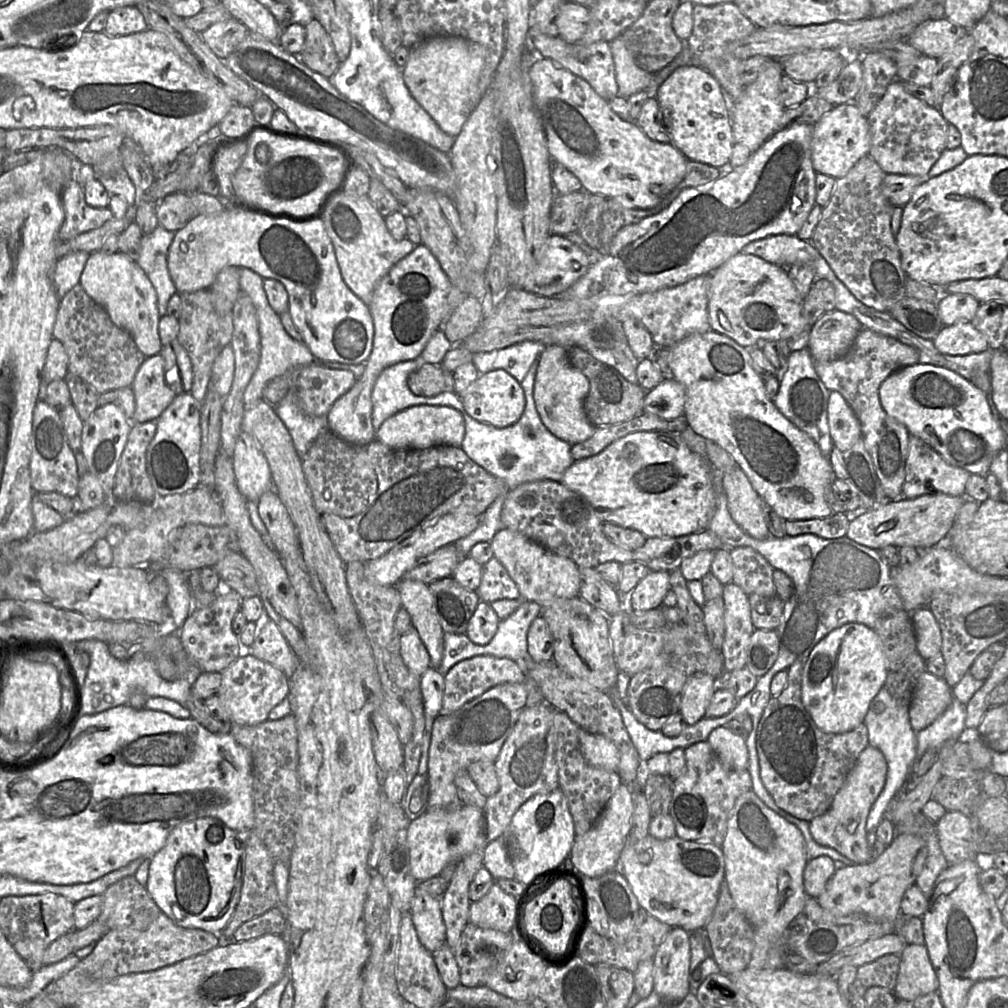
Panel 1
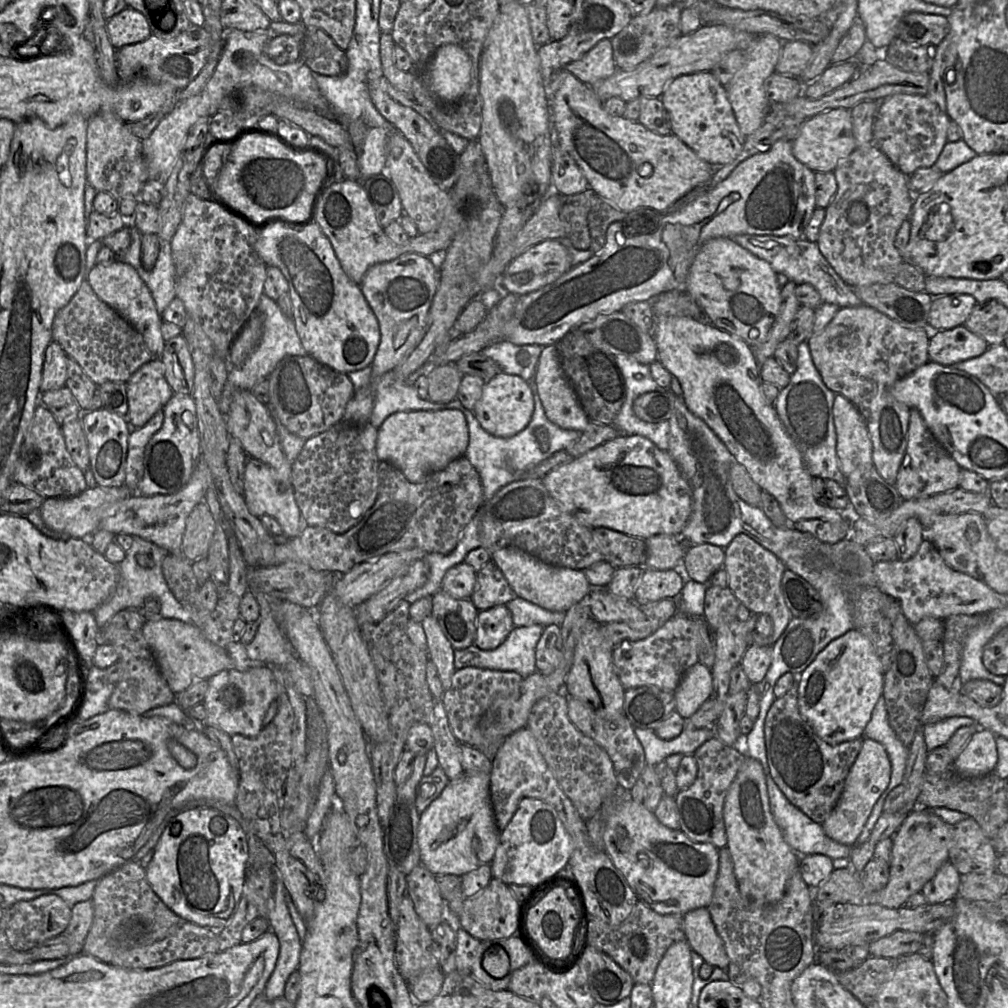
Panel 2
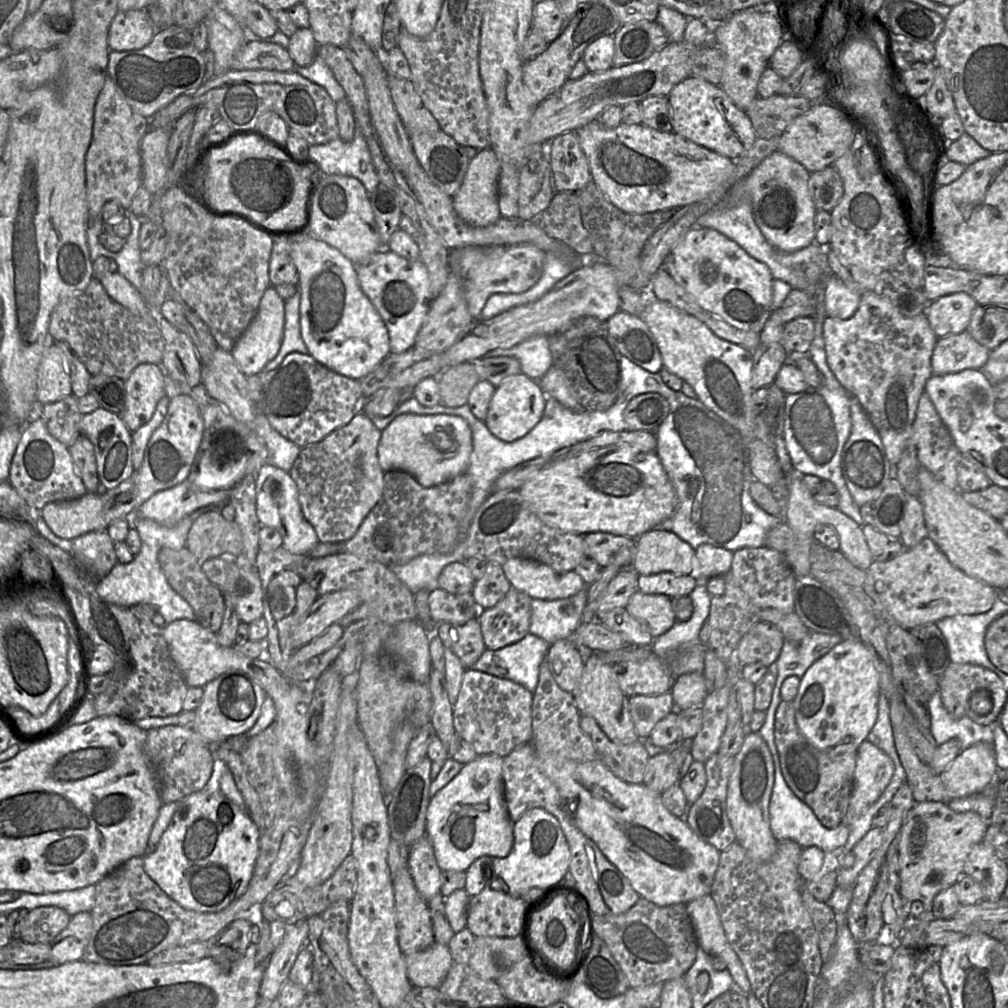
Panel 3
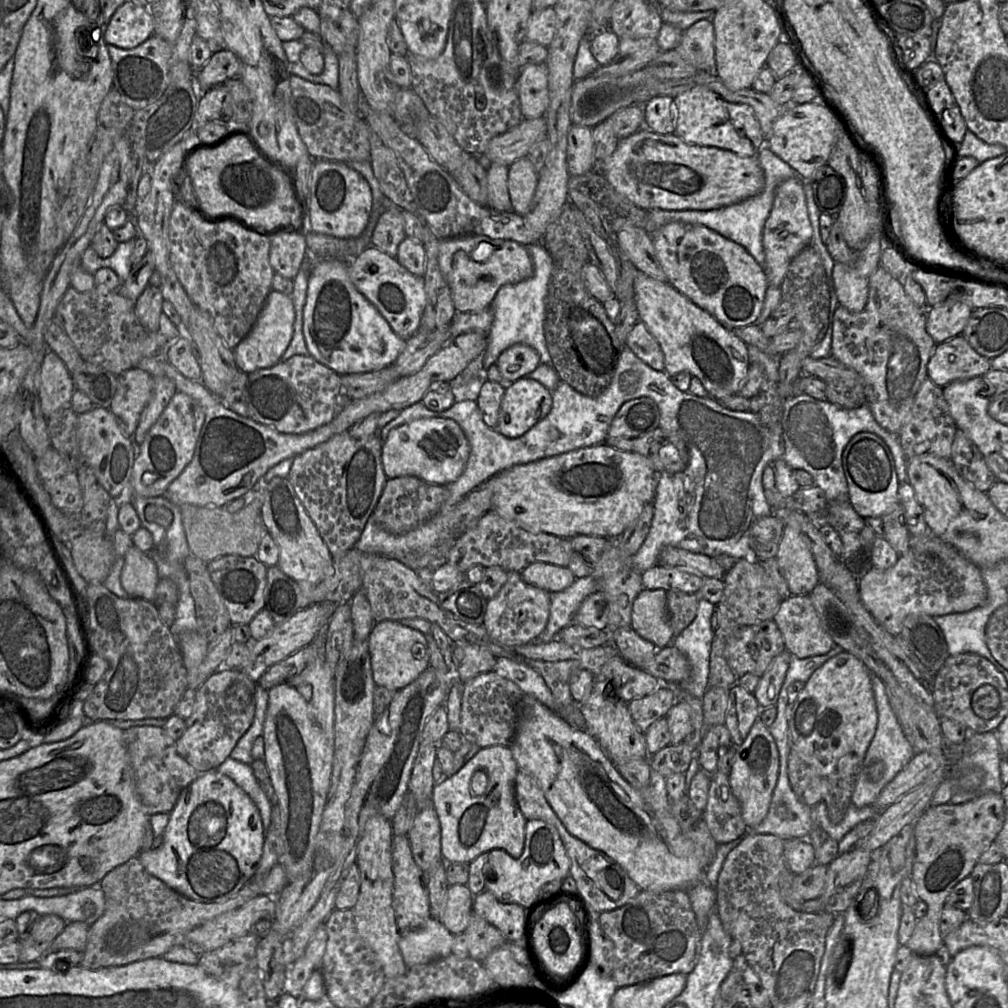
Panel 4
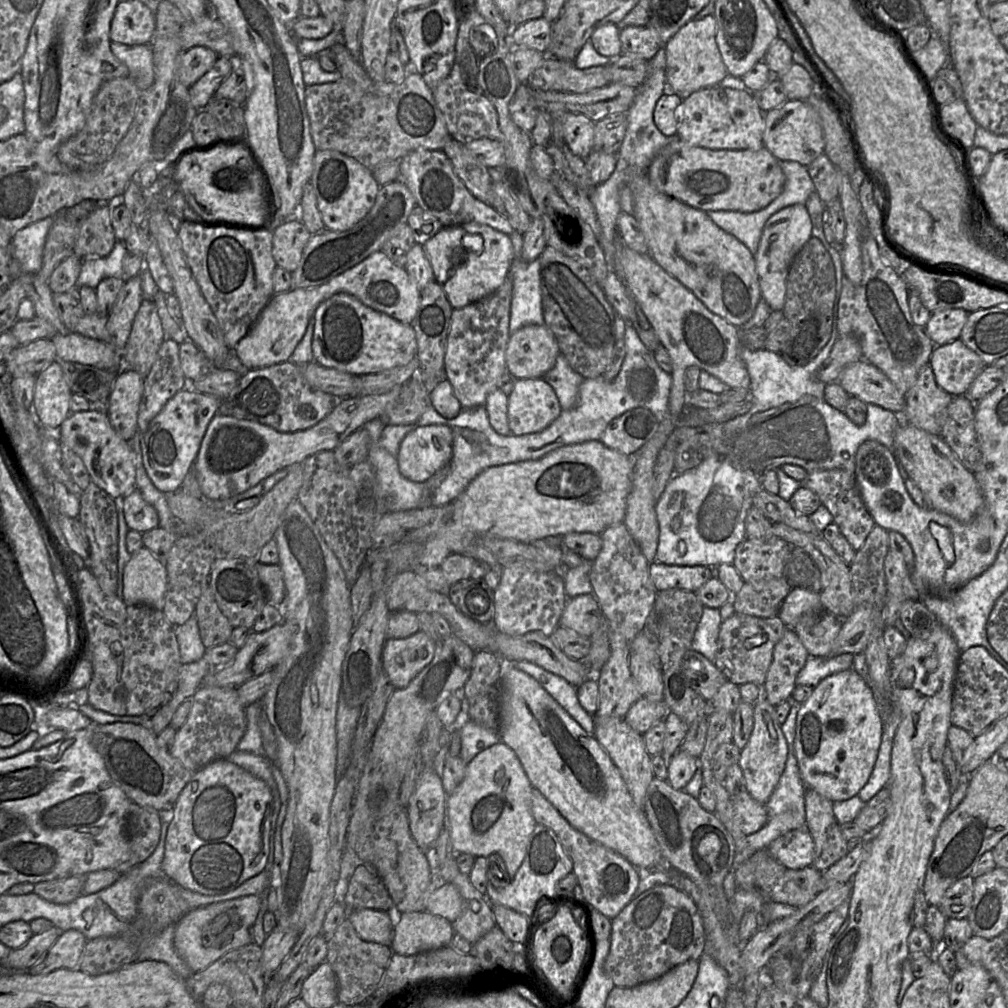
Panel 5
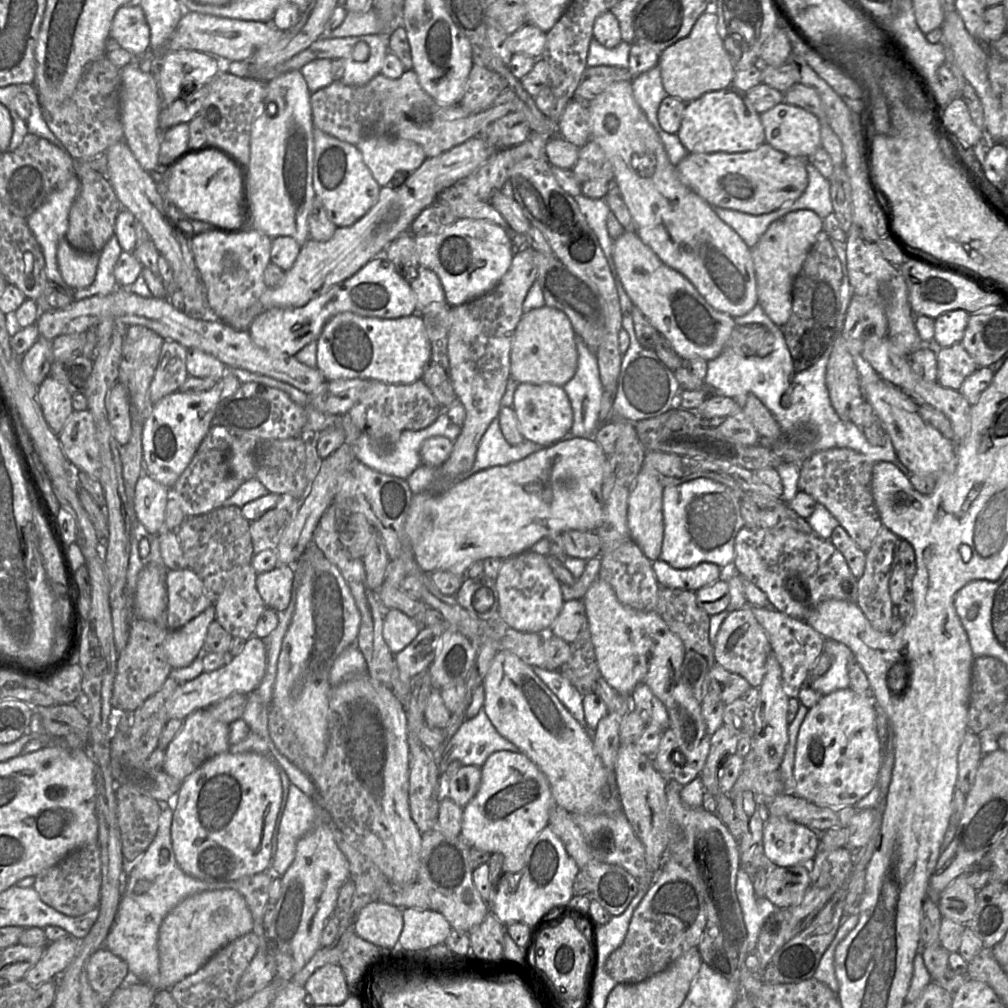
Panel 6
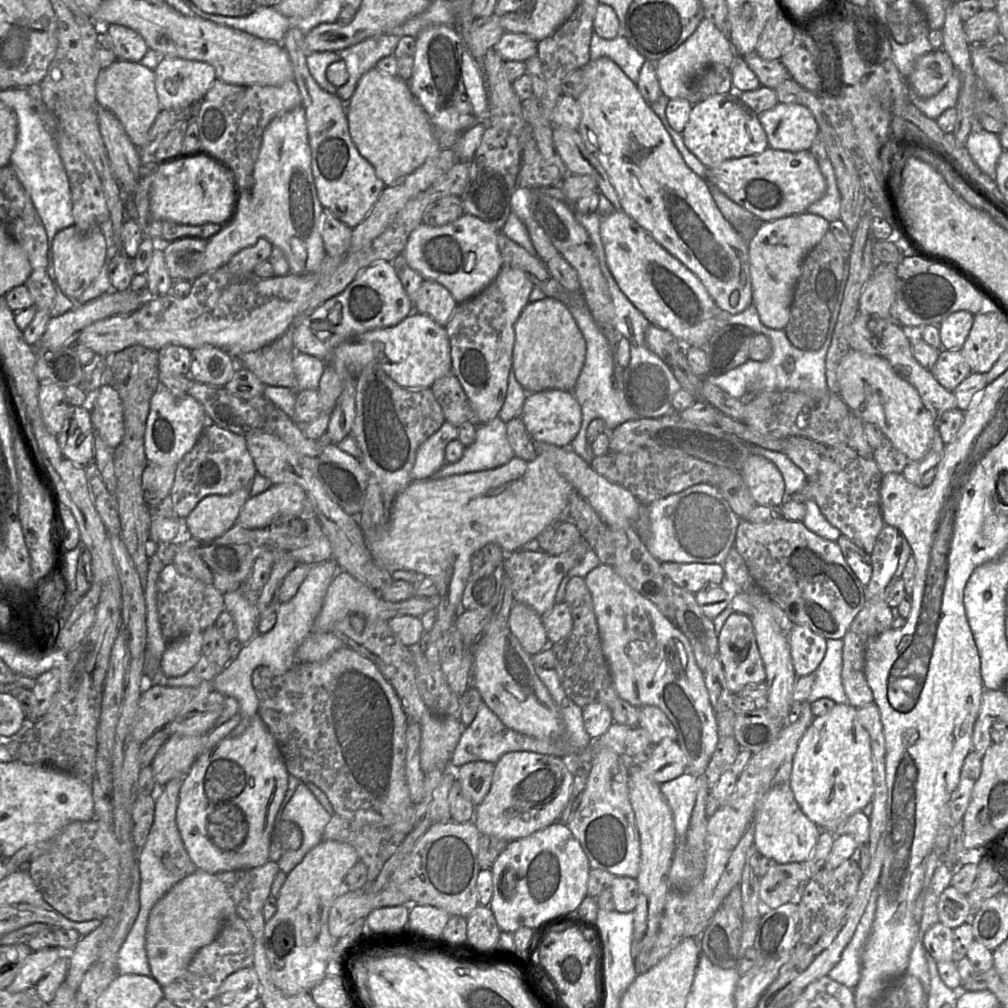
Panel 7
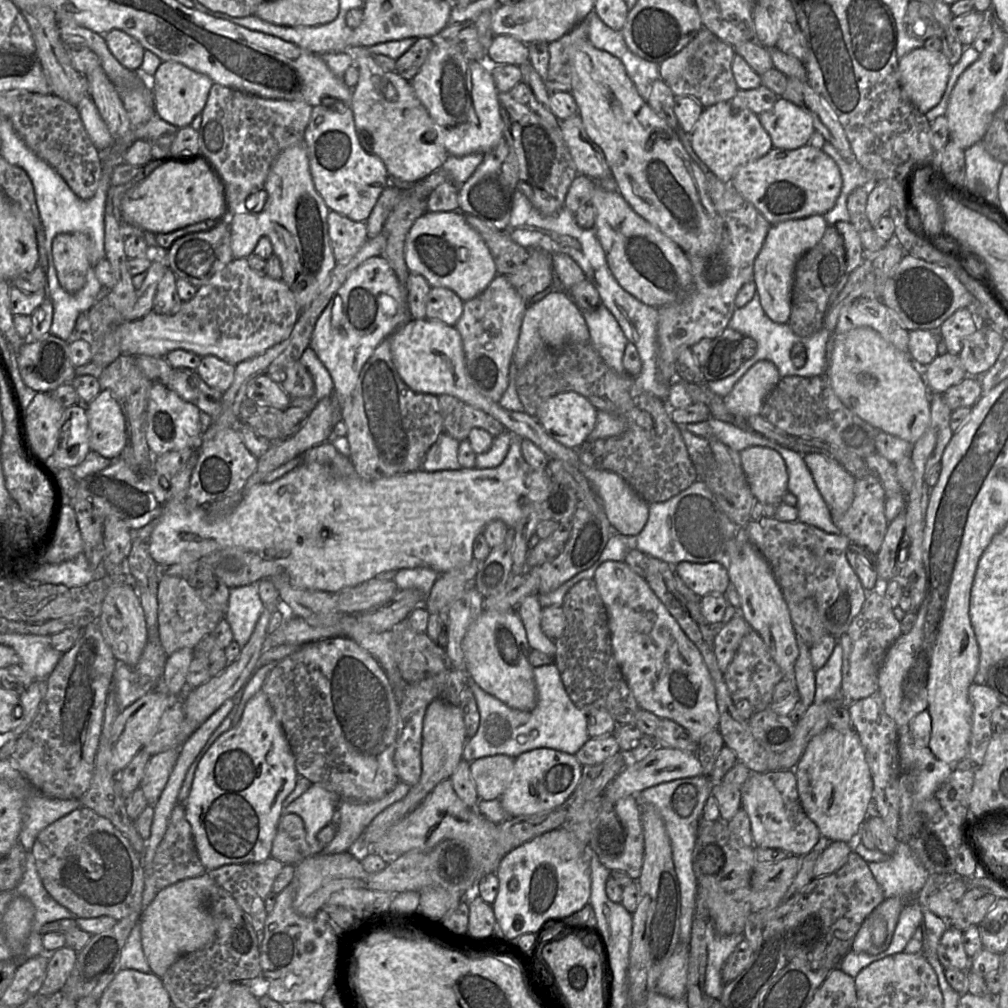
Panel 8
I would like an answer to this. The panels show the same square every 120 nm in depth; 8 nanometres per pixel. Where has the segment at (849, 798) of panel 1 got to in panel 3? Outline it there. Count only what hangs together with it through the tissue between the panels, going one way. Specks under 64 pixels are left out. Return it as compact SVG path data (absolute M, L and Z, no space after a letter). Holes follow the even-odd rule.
M868 739L864 740L858 749L852 793L842 823L853 825L883 794L894 771L893 760Z

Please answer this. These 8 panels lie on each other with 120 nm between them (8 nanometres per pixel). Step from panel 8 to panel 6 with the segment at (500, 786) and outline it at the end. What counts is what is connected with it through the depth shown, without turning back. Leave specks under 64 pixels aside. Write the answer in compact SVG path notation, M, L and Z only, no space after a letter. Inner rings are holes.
M462 766L448 781L444 782L444 795L464 808L476 795L481 783L481 767Z

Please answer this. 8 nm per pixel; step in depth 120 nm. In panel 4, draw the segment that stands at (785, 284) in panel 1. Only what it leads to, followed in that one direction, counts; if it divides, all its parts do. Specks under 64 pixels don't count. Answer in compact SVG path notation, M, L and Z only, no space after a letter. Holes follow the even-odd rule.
M666 224L650 233L669 282L728 329L754 324L763 309L768 280L750 252L704 225Z

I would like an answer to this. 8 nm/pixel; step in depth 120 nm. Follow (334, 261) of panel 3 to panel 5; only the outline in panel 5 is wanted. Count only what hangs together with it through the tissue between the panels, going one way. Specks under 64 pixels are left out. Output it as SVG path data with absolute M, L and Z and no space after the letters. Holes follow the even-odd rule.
M337 293L314 311L314 362L352 375L380 373L409 363L417 355L414 328L374 310L348 293Z

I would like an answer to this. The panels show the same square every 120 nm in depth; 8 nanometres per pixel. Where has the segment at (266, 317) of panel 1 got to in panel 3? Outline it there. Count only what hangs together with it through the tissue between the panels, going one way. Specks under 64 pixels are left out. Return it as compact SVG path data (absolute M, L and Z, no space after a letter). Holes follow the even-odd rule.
M297 288L295 294L285 300L285 323L282 343L279 352L265 365L262 373L267 373L277 368L289 353L308 354L308 349L300 332L300 299L301 295Z

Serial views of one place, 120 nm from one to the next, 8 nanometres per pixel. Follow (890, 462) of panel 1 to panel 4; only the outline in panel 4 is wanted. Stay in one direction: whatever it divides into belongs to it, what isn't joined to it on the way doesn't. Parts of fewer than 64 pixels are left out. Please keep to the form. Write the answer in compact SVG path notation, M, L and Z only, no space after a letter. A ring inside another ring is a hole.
M880 266L870 276L864 310L854 313L839 305L834 313L831 356L853 368L862 377L866 383L866 403L880 426L890 432L899 433L911 411L917 391L928 377L927 364L936 344L926 331L927 312L926 306L918 308L899 281Z

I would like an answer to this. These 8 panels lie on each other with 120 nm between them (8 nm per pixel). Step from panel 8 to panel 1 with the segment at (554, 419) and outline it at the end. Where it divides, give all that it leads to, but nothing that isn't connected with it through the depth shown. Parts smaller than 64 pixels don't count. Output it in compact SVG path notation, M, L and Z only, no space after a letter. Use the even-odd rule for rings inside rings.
M502 369L480 374L459 397L471 418L496 428L506 428L517 423L525 407L524 391L520 383Z

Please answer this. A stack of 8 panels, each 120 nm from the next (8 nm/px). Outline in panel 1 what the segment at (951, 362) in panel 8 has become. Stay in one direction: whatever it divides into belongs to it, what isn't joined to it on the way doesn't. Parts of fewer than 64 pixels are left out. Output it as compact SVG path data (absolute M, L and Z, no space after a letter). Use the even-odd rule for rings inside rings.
M971 322L943 326L932 341L938 351L948 355L980 353L988 349L986 337Z

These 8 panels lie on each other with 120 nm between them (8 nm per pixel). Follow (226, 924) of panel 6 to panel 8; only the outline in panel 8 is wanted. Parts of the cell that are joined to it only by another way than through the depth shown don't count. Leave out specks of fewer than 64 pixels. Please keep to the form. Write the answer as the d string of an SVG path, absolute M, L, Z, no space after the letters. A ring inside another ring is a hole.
M206 872L170 885L158 892L140 916L141 943L151 973L162 978L181 956L209 943L215 933L211 906L218 899L219 885Z

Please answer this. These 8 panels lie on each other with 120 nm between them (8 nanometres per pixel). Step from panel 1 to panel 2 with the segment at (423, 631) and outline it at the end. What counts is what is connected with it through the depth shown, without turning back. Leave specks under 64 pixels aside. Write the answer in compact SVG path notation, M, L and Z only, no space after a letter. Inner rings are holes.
M430 614L422 622L427 641L429 660L431 660L436 668L442 687L445 690L451 686L453 673L456 671L454 667L454 650L451 643L444 635L437 619Z

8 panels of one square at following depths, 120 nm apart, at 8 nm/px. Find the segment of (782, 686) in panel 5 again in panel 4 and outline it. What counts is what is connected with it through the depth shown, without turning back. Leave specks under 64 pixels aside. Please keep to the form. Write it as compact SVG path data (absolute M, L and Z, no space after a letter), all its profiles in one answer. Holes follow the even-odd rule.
M788 650L781 652L775 657L769 668L760 678L754 695L762 709L776 706L781 687L789 668L791 655Z

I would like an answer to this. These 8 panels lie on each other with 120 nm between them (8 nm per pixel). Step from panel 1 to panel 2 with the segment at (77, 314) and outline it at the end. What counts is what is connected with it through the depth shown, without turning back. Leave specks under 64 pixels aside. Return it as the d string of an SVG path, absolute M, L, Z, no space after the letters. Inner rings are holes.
M87 279L69 303L57 312L52 338L97 386L107 381L127 382L136 370L154 358L142 335L98 298Z

